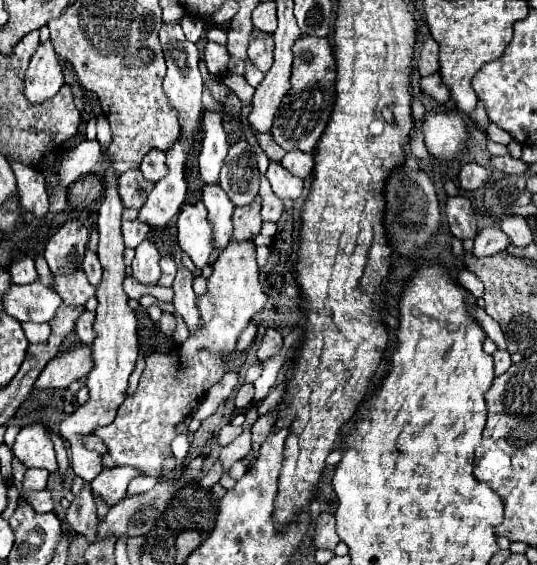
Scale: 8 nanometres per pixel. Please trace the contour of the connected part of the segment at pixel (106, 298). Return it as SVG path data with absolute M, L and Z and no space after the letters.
M103 149L103 157L107 161L105 169L105 199L99 209L99 219L97 219L97 229L99 229L99 259L103 265L103 279L97 287L97 319L93 325L95 339L91 343L91 355L93 355L93 369L87 375L87 387L91 399L81 405L73 415L69 415L61 423L61 435L71 443L71 467L75 475L79 475L83 481L93 481L99 471L103 469L101 455L95 451L89 451L83 447L81 437L85 433L93 433L101 425L109 425L115 419L117 407L125 399L127 391L127 379L135 367L137 351L139 351L139 341L137 341L137 319L133 309L127 303L127 293L123 291L123 279L125 279L125 263L123 263L123 235L121 235L121 215L123 215L123 203L117 193L119 187L119 177L113 173L113 161L107 159L107 149Z

